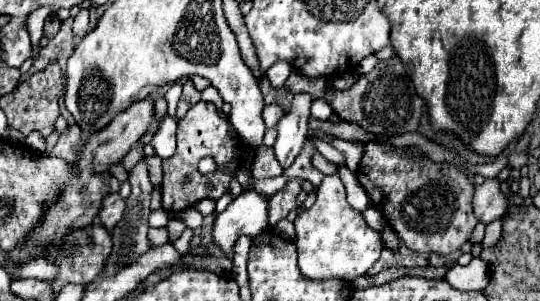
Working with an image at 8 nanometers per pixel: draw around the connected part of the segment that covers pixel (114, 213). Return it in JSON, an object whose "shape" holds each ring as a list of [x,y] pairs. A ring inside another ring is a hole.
{"shape":[[[110,193],[106,199],[104,199],[104,205],[102,205],[102,211],[100,211],[100,223],[108,229],[108,231],[112,231],[116,225],[118,225],[118,221],[122,219],[122,215],[124,215],[124,209],[126,209],[126,201],[118,195],[118,193]]]}

